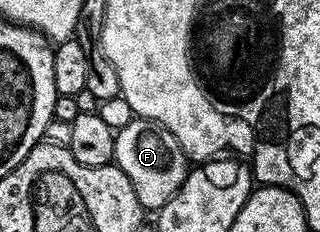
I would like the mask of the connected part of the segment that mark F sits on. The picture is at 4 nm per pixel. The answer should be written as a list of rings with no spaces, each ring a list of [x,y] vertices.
[[[134,118],[127,126],[116,129],[113,141],[115,150],[113,160],[118,168],[131,178],[131,186],[135,186],[135,194],[139,198],[142,209],[160,210],[183,186],[185,175],[191,164],[185,151],[179,146],[175,134],[153,120]]]

